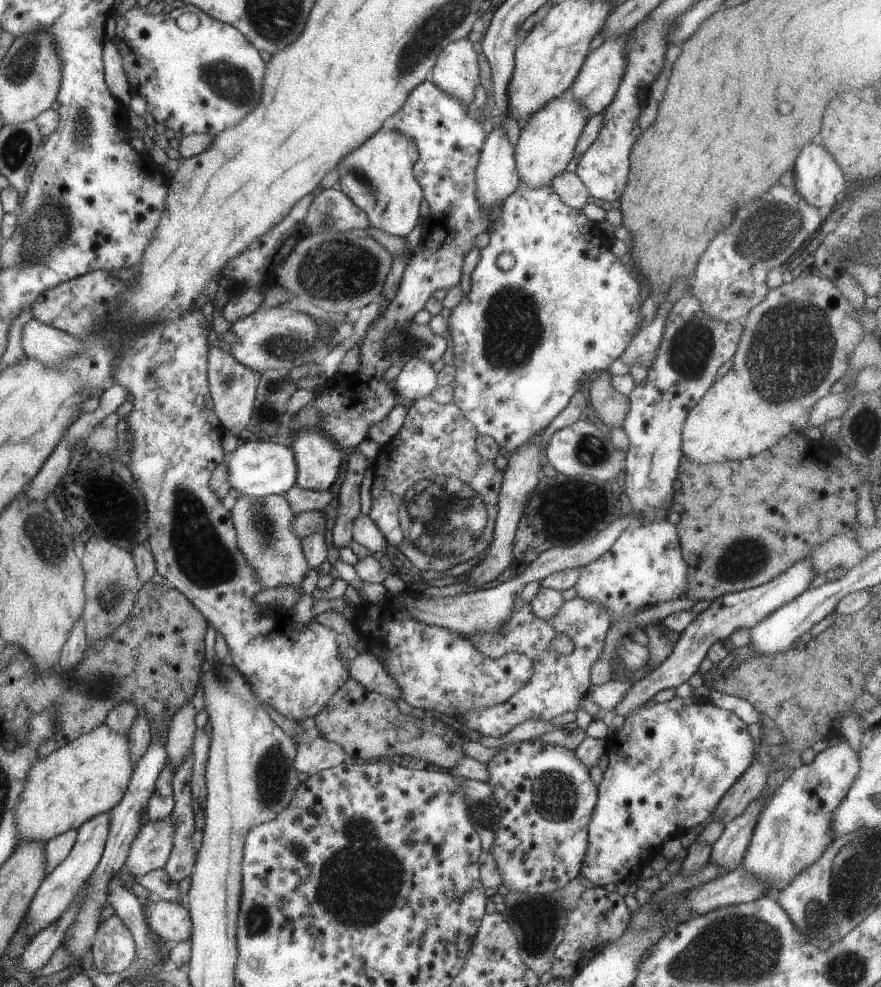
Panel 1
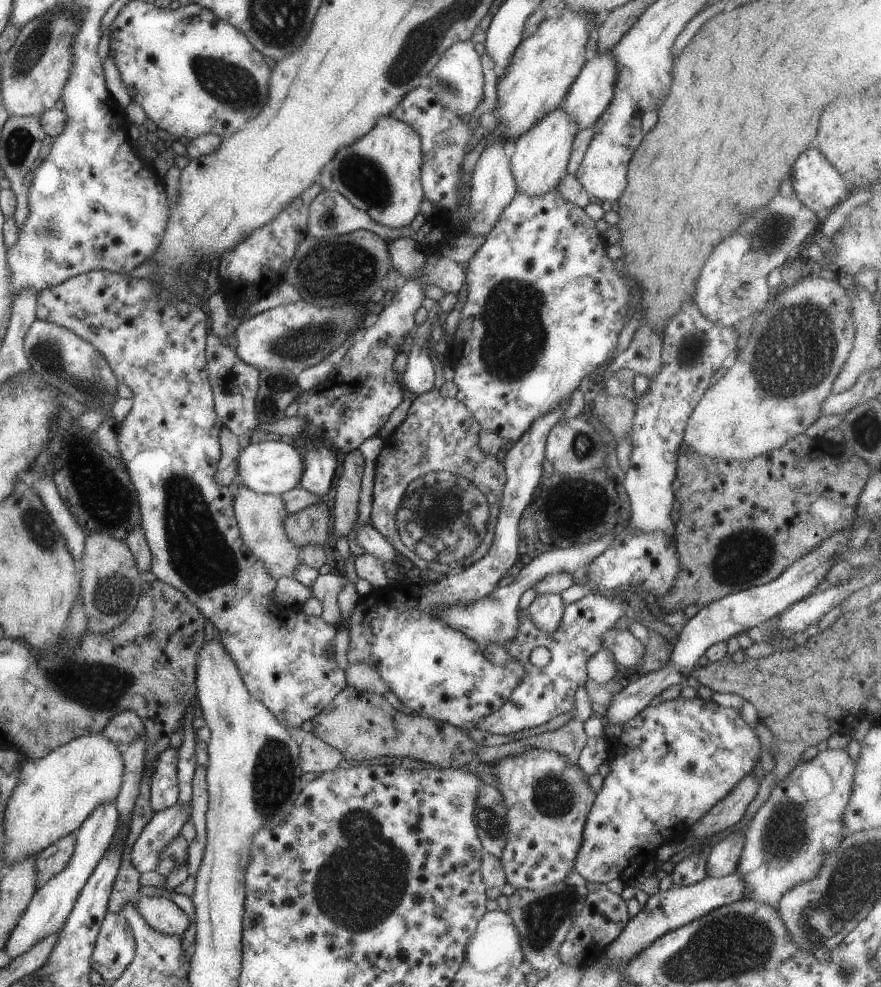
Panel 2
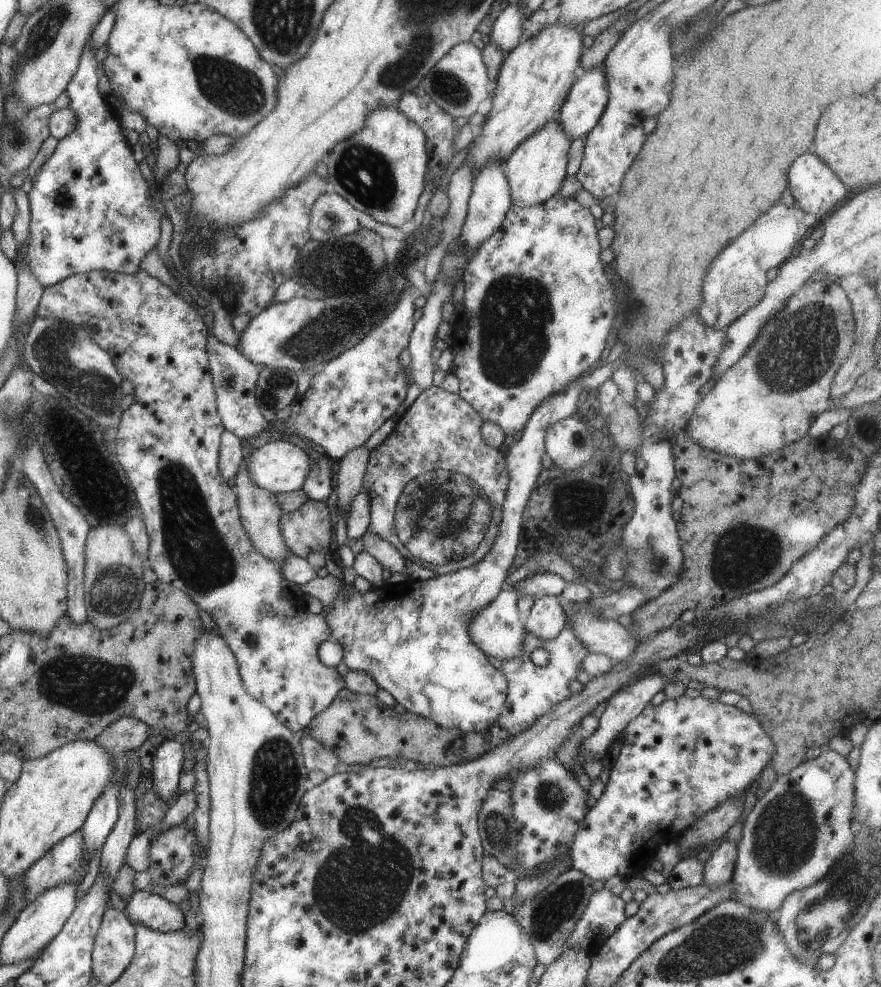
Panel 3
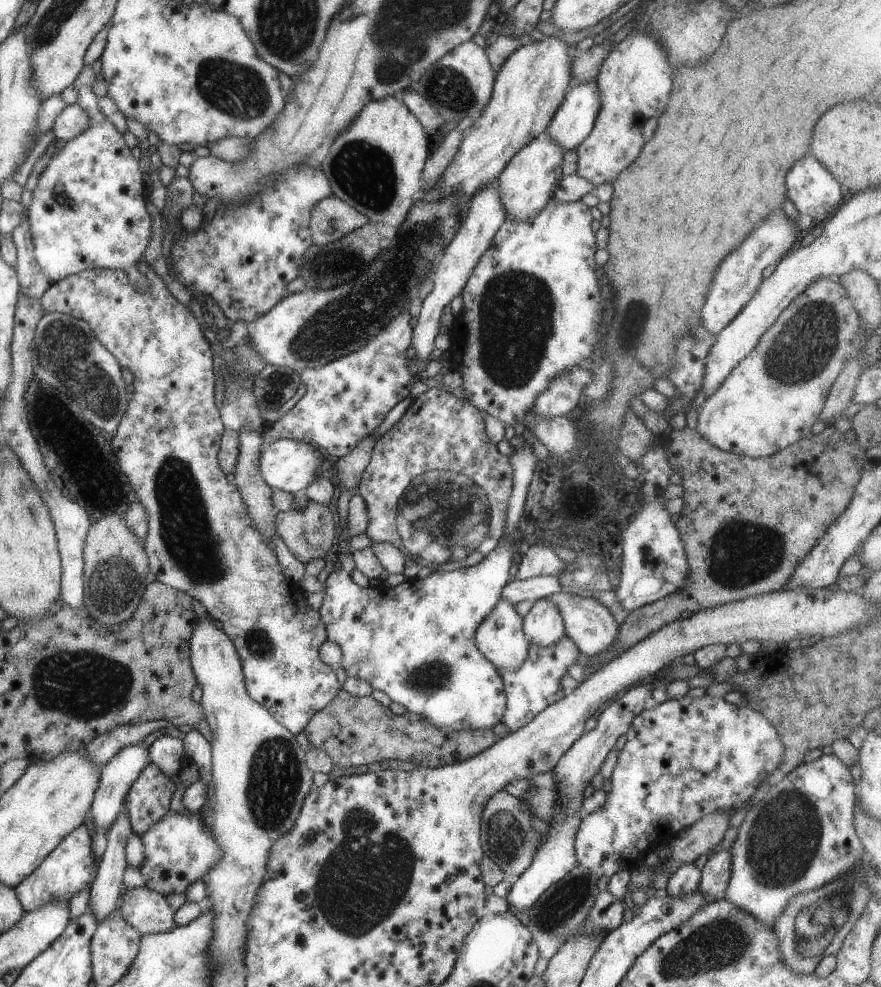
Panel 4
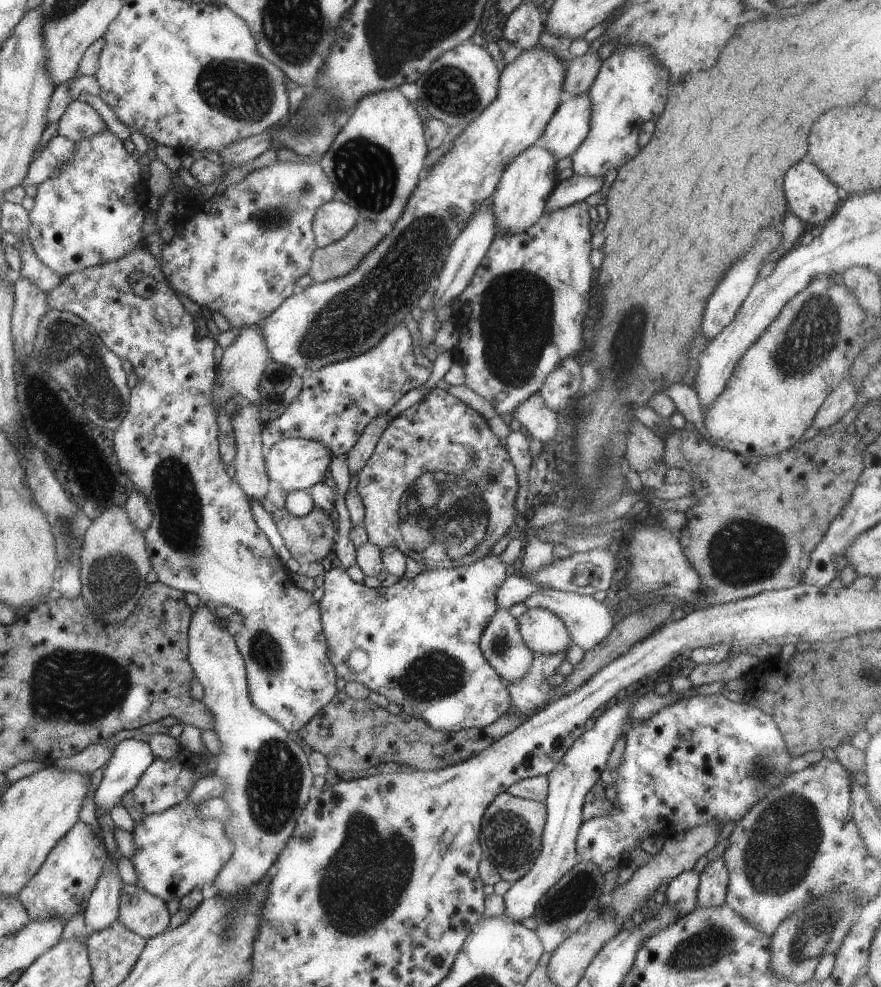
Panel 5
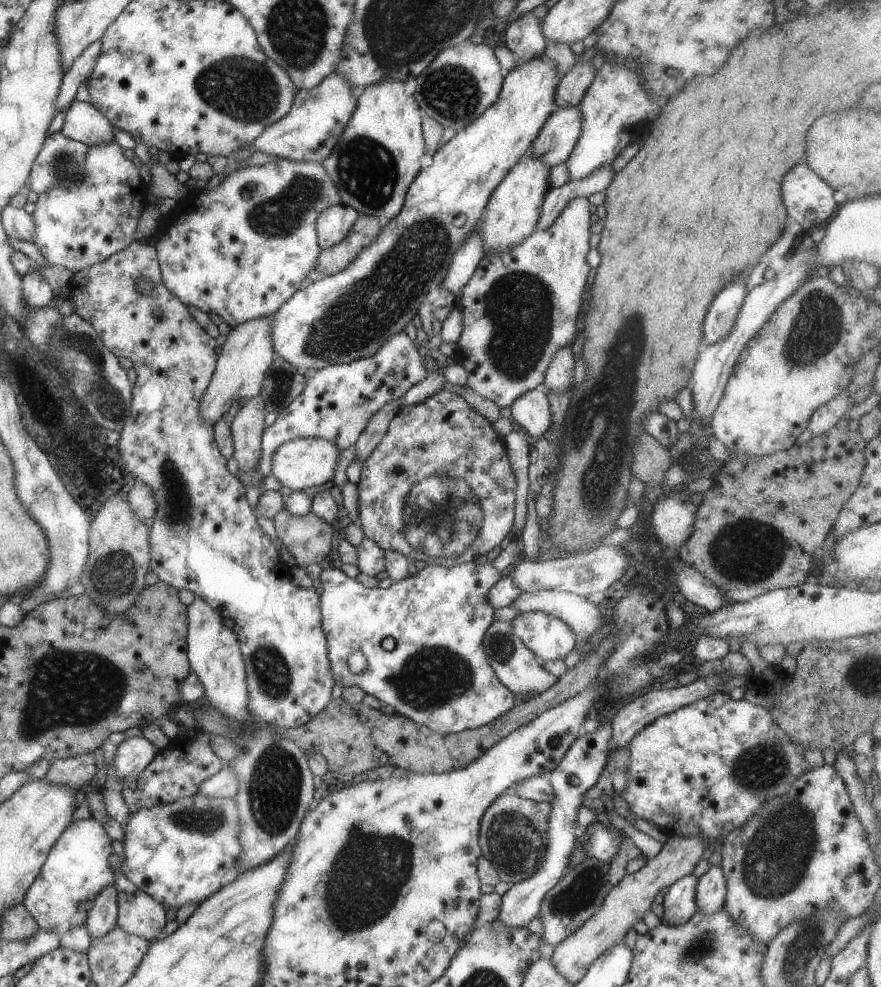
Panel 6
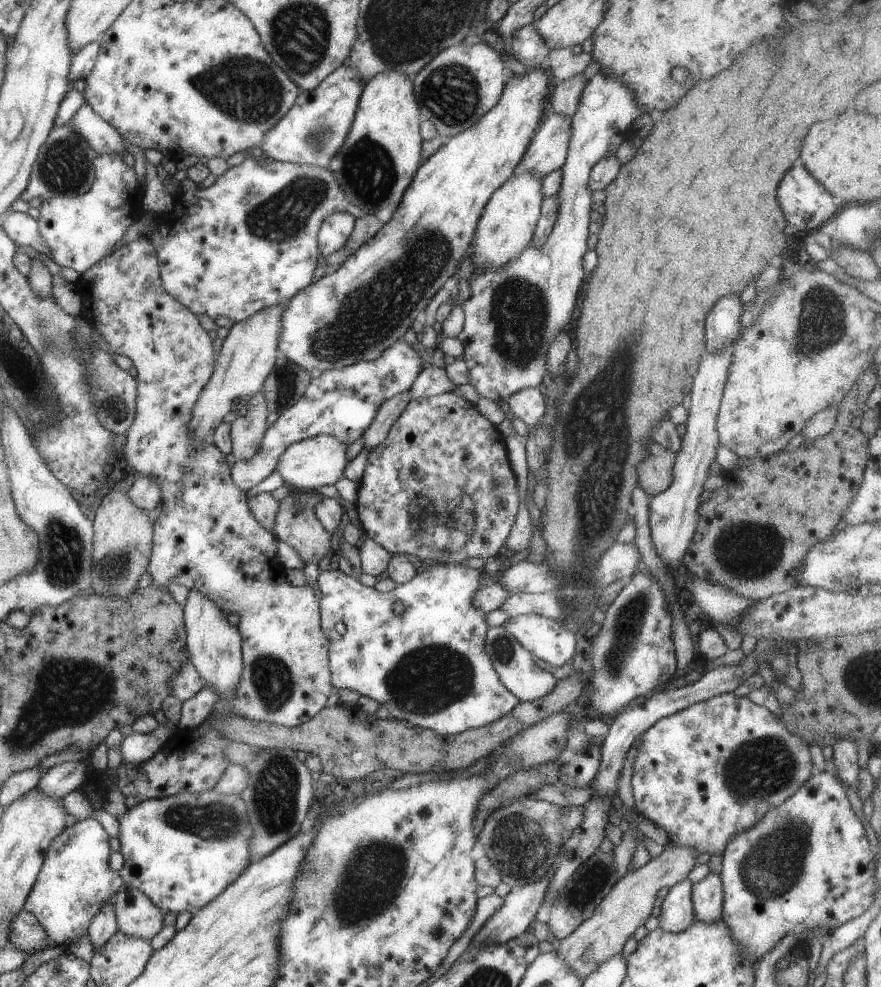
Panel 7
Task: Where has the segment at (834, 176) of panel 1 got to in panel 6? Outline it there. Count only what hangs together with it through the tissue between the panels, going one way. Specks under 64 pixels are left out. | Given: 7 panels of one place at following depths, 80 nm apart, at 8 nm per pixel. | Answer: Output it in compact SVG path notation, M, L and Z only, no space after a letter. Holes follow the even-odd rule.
M795 164L785 176L781 184L781 198L788 215L792 220L801 226L802 230L821 228L832 218L838 208L837 202L833 199L833 188L819 178L815 172L811 172L805 164Z

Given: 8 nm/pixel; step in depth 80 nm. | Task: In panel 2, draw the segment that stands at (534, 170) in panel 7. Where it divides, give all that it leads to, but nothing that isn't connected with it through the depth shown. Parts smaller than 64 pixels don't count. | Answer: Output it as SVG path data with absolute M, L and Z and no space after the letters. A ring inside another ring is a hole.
M609 51L607 53L596 52L591 60L585 61L573 84L568 88L564 102L561 104L561 108L567 113L567 116L570 116L577 123L579 131L592 127L607 108L612 97L615 80L615 61L611 58Z

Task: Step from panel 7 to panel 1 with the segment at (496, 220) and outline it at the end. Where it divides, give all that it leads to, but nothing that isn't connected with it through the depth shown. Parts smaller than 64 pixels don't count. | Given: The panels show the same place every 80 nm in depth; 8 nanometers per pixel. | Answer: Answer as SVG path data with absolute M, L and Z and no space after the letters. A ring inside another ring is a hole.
M568 92L550 100L543 108L534 112L521 124L518 140L514 145L515 170L519 180L532 189L549 186L551 179L562 173L571 160L575 143L587 118L588 112Z

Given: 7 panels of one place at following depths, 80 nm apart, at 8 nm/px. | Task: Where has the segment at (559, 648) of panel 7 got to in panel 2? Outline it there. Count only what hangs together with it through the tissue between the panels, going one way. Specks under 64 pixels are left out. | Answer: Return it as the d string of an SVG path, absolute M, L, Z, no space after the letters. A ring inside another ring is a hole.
M557 593L535 595L525 612L541 632L551 633L558 626L564 613L565 603Z

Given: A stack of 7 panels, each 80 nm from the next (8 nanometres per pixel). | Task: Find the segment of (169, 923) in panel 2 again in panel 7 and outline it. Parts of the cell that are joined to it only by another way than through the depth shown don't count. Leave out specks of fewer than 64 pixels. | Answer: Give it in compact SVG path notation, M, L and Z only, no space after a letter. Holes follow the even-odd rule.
M121 884L113 897L113 909L118 931L149 941L163 925L164 913L137 888Z

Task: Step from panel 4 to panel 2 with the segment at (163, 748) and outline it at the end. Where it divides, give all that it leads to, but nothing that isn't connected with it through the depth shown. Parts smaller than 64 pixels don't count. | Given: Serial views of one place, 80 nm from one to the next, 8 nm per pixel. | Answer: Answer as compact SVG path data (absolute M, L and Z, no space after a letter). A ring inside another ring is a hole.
M167 747L154 760L149 786L153 814L165 810L178 800L177 757L177 751L173 747Z

